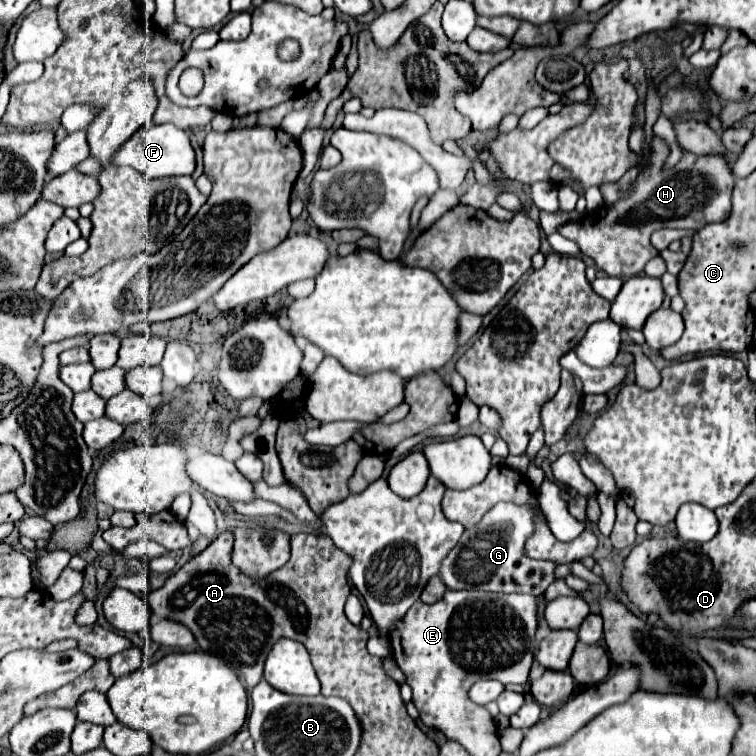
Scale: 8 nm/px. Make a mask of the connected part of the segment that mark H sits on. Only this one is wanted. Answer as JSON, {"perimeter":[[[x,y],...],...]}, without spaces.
{"perimeter":[[[653,138],[651,164],[639,172],[635,192],[629,200],[605,204],[599,210],[587,212],[581,220],[563,224],[557,230],[567,240],[573,240],[581,254],[589,256],[607,276],[617,276],[621,280],[641,276],[645,264],[659,256],[659,252],[651,246],[649,236],[663,226],[699,230],[705,224],[729,218],[735,178],[727,162],[721,156],[693,156],[691,152],[685,152],[681,164],[663,170],[667,152],[667,146],[659,138]]]}

